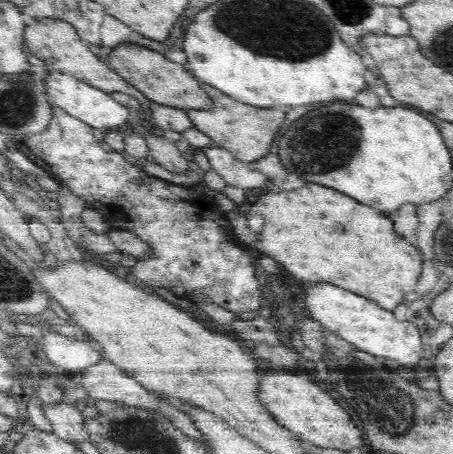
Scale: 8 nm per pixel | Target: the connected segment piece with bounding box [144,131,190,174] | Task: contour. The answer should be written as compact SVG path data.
M151 131L146 133L144 139L149 148L149 159L160 164L174 174L184 174L188 172L190 166L188 161L181 155L174 143L169 142L164 137L158 137Z

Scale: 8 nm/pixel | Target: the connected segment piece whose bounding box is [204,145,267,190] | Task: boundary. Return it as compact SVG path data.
M220 146L208 147L204 152L213 168L226 184L243 189L264 186L267 176L257 170L250 170L246 162L238 160L228 149Z

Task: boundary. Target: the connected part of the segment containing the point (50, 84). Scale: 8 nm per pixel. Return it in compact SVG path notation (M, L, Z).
M58 70L49 71L44 81L52 105L65 110L68 114L89 124L92 128L98 128L98 130L106 132L111 129L122 129L127 124L128 116L131 113L130 108L124 106L123 103L116 102L110 93L90 86L88 83Z

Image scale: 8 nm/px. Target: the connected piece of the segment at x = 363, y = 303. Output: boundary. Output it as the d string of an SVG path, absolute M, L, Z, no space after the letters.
M330 282L306 284L302 293L305 295L305 305L310 310L311 318L320 321L326 330L356 346L358 350L394 360L402 364L402 368L406 367L404 364L408 364L407 367L415 367L423 359L418 327L408 320L398 321L392 311L384 310L377 302Z

